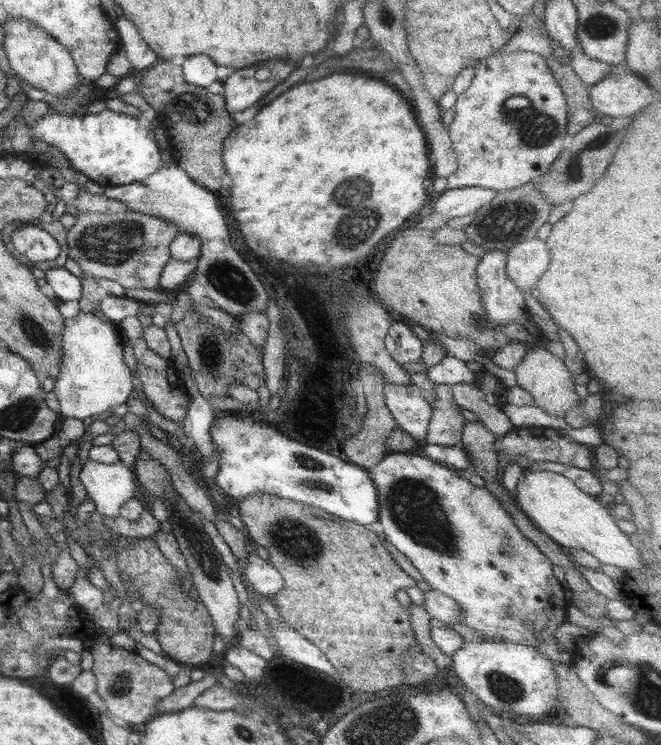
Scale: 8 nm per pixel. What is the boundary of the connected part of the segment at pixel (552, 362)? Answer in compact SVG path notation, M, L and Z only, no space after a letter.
M545 347L530 349L518 366L513 368L516 373L517 385L527 390L536 402L535 406L547 412L550 416L561 416L564 418L578 406L579 396L574 391L576 386L572 381L572 373L568 371L563 360L552 355Z

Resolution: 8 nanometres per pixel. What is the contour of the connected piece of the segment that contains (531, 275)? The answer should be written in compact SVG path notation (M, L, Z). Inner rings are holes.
M523 240L507 250L506 272L508 278L517 284L525 296L526 291L536 286L548 270L551 258L545 240Z

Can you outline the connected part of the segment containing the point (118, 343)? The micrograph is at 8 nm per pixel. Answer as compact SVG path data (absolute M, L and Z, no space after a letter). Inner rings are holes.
M80 311L76 316L65 320L61 335L64 358L60 362L53 389L60 404L60 414L84 420L95 418L102 412L112 412L115 407L124 404L134 390L133 376L124 363L124 340L114 324L106 324L94 313Z

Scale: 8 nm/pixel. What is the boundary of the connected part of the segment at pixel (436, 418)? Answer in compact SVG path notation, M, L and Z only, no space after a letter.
M448 384L434 385L435 399L431 404L431 417L426 433L426 442L442 446L458 446L467 423L459 406L452 397Z

